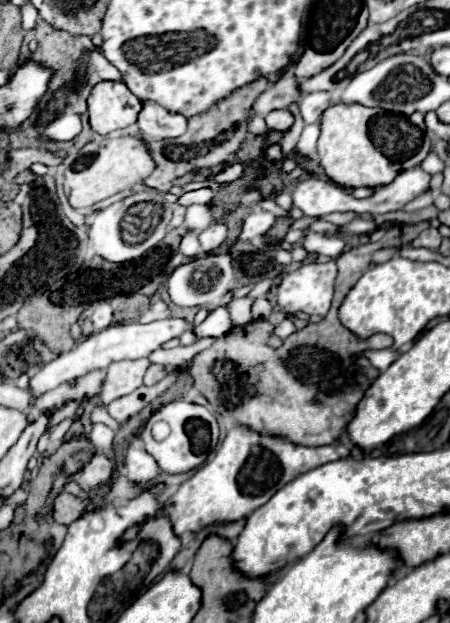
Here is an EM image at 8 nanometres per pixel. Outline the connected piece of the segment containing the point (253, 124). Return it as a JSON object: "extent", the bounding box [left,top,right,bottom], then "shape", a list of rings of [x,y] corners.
{"extent":[247,114,267,134],"shape":[[[251,114],[251,120],[247,120],[247,130],[251,134],[265,134],[267,132],[267,126],[265,126],[265,122],[263,122],[261,116]]]}

